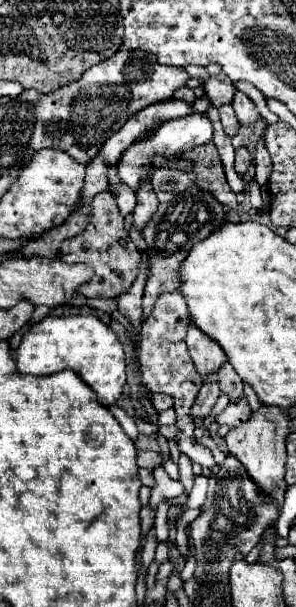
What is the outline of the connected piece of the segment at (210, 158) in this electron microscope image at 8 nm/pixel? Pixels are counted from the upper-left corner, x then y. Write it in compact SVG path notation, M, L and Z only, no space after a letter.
M213 141L195 147L193 151L189 151L187 155L177 155L175 159L185 159L193 163L193 173L195 173L195 185L203 187L203 189L211 189L211 193L227 207L235 209L237 207L237 199L235 193L229 189L227 179L225 179L225 171L217 153L217 147Z

